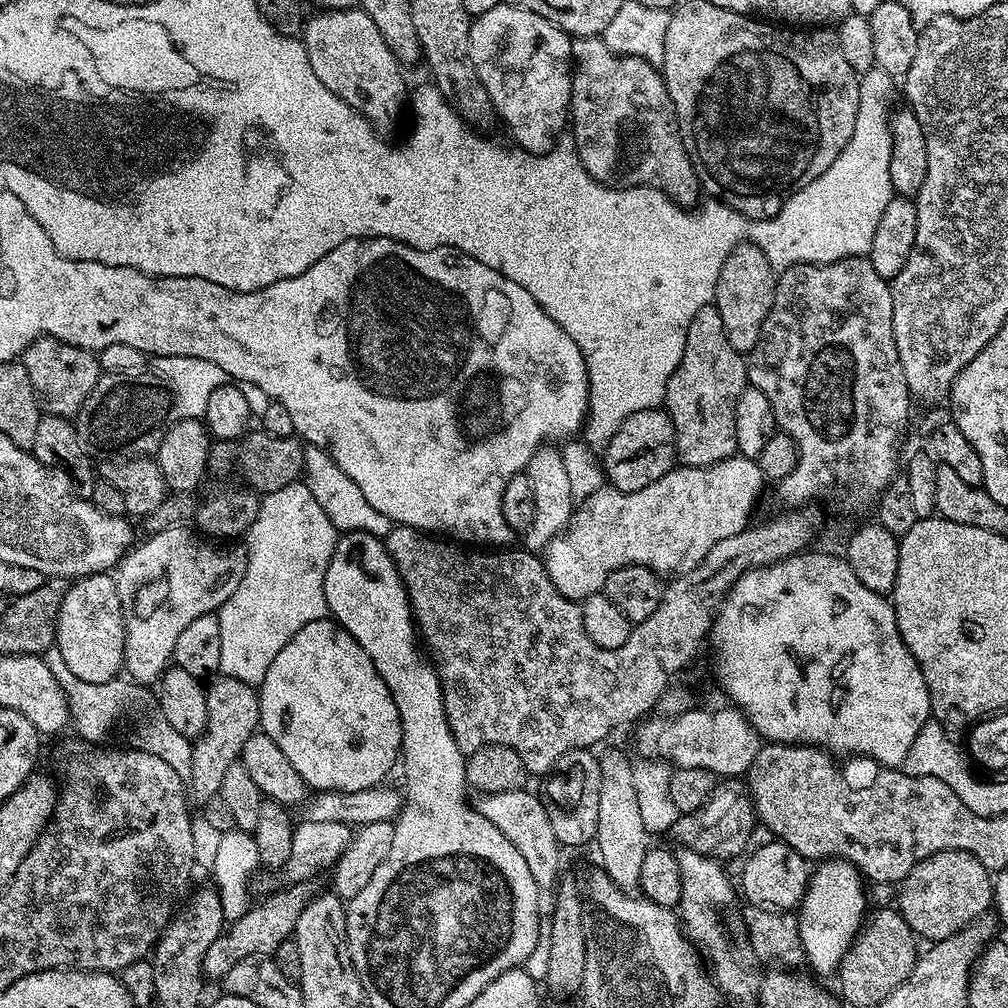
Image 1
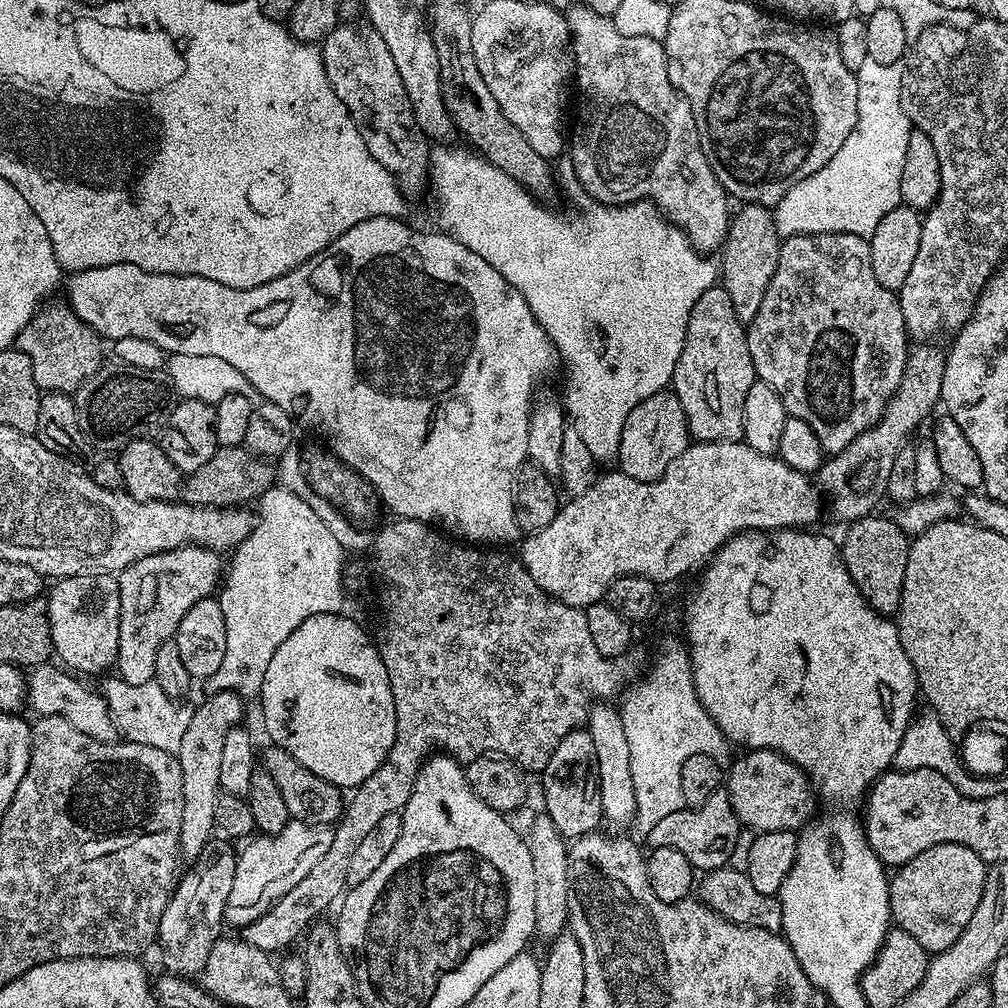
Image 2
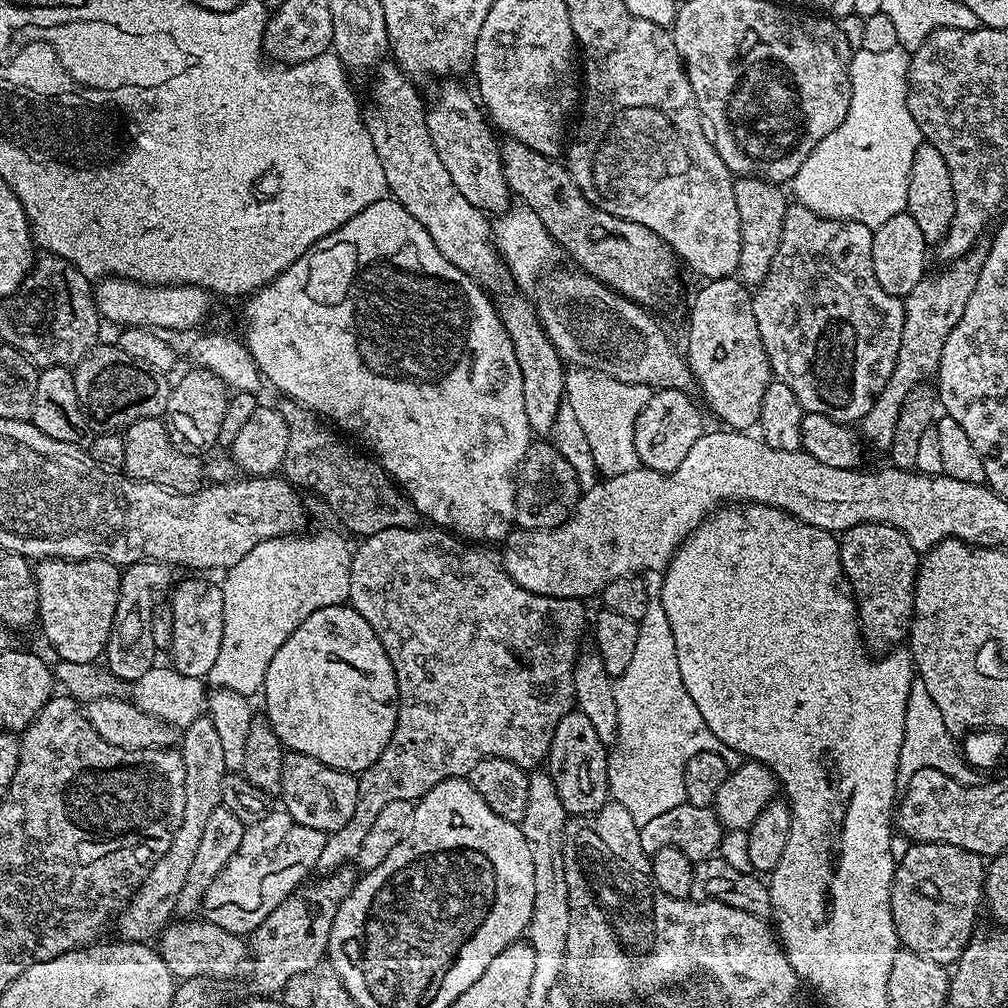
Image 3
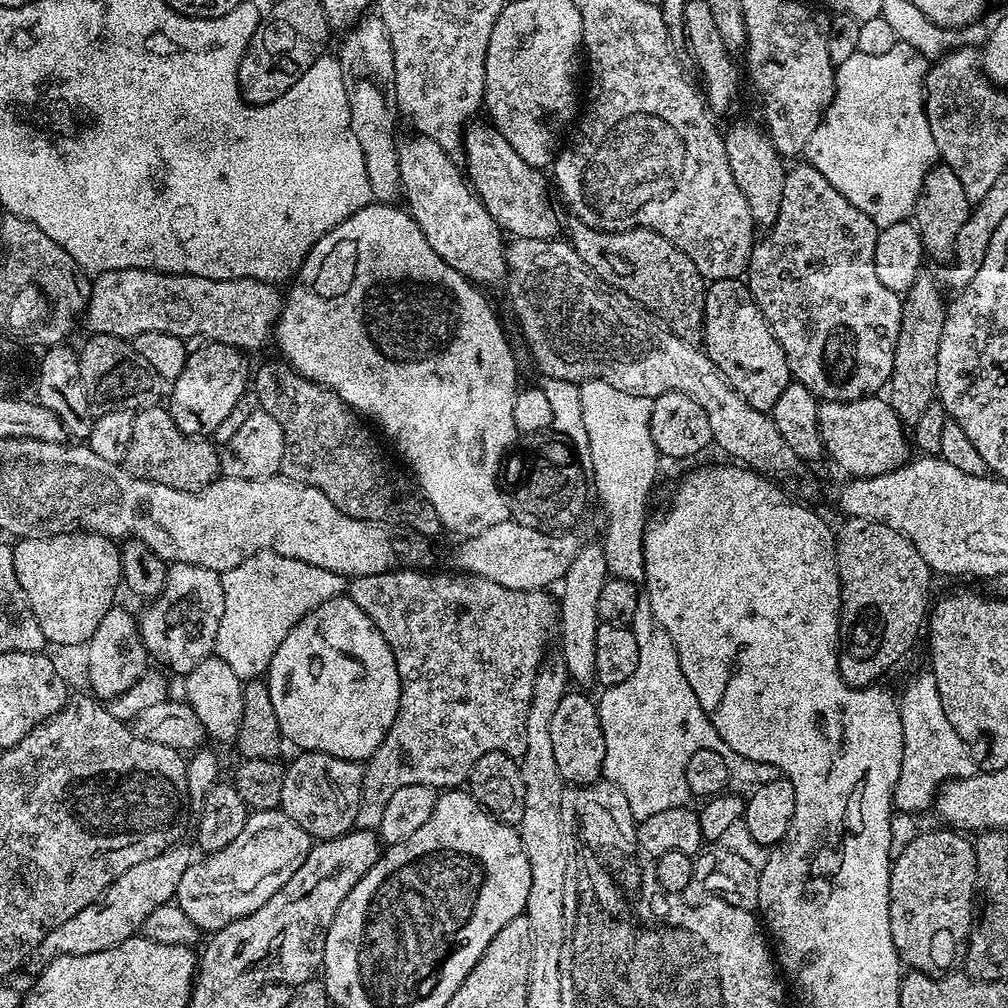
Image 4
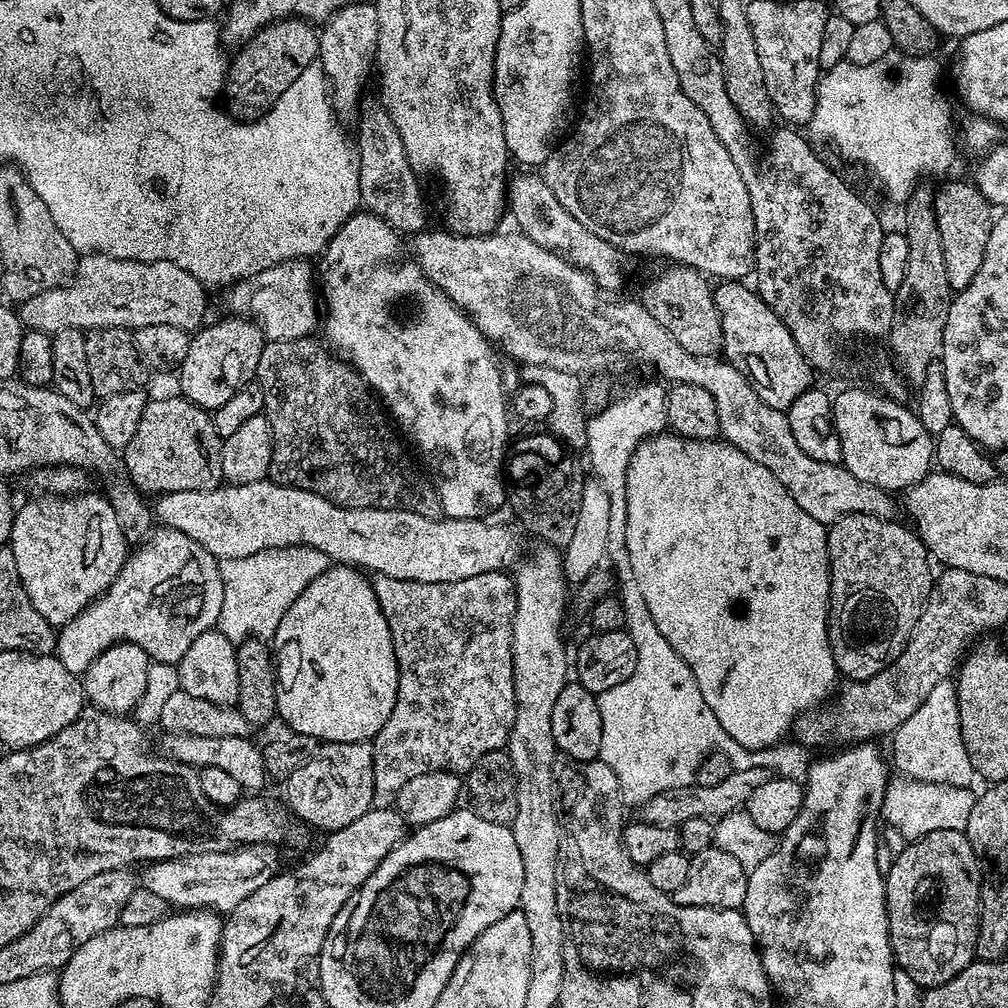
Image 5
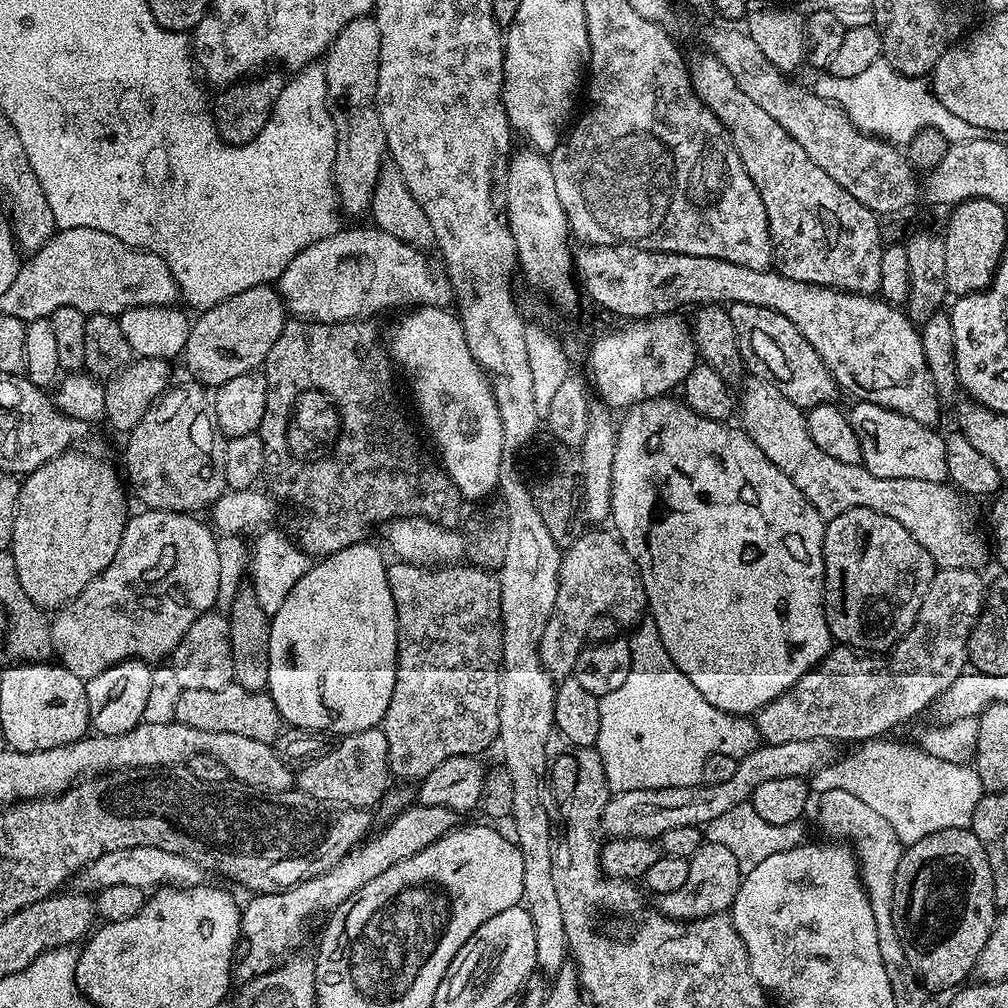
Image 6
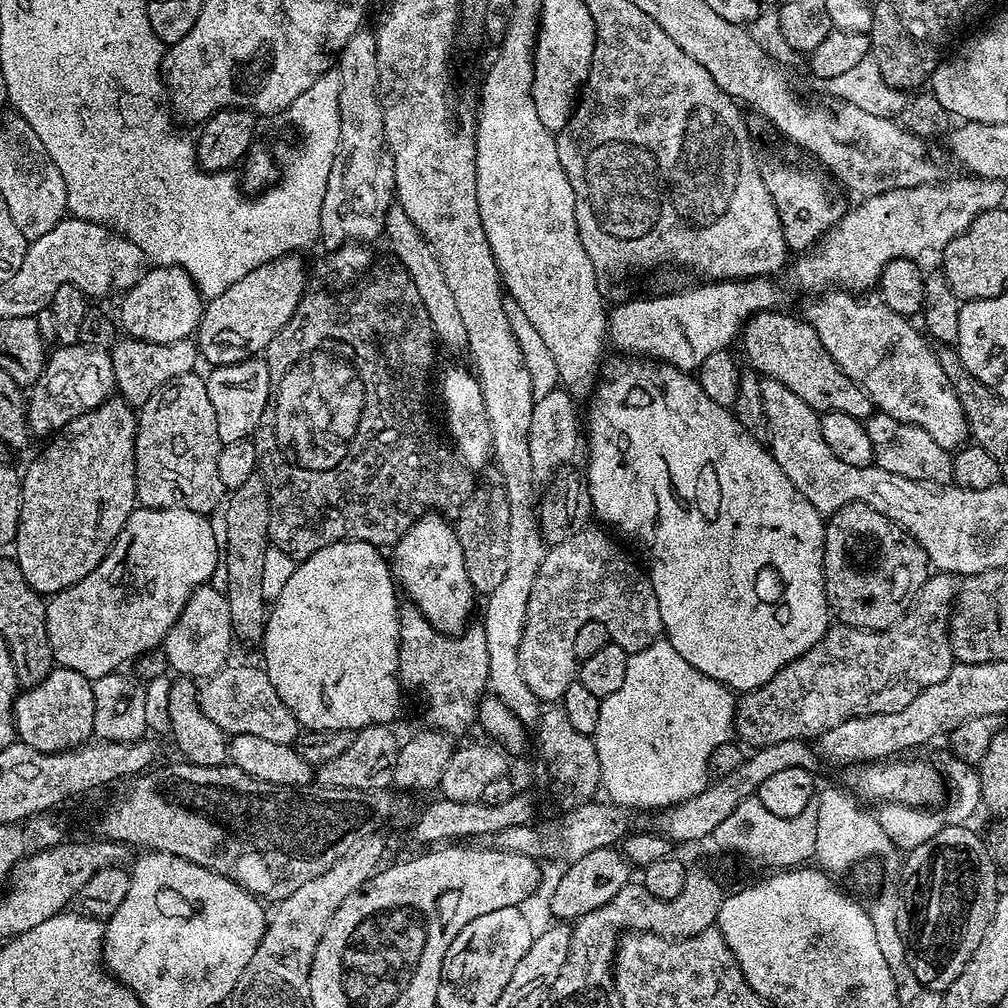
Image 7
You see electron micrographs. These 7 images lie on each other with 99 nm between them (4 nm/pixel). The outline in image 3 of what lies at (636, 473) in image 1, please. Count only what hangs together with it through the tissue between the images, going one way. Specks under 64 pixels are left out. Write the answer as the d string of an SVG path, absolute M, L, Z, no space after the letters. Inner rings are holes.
M678 388L653 391L650 402L646 402L642 414L638 414L638 422L634 422L634 450L643 467L665 474L678 470L682 458L690 454L694 442L704 435L706 425L700 413L701 405L696 405L688 395L687 391Z

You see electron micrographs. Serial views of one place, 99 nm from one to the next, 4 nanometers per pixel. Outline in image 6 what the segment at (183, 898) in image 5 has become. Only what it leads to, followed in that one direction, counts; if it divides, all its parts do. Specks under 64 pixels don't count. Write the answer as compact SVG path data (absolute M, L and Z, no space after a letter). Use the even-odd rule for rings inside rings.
M130 846L126 850L102 854L102 858L87 864L76 873L74 884L81 893L95 894L106 886L138 886L145 890L155 890L161 886L191 886L201 883L201 880L202 869L182 854L158 850L158 846Z

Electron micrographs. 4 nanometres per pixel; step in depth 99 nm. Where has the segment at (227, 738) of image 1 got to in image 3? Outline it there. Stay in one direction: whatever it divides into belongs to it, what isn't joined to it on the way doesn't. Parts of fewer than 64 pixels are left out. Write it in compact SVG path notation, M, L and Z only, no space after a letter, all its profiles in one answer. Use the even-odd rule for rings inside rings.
M201 714L182 730L178 740L178 751L182 758L182 766L186 770L186 806L182 814L182 822L174 832L171 846L149 870L146 878L140 883L135 895L126 903L117 915L119 939L125 943L147 943L153 941L173 919L176 912L178 895L186 884L191 863L198 852L199 840L206 830L207 819L211 812L220 806L222 782L229 775L226 761L222 758L222 745L218 739L218 730L210 717Z

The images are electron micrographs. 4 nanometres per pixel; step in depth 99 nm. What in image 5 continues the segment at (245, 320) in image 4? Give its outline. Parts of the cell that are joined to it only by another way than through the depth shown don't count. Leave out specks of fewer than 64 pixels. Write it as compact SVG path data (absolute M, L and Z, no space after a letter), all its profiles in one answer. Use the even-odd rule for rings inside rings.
M93 252L79 257L78 275L68 283L55 288L47 288L42 294L23 301L19 305L18 315L25 329L49 334L66 328L81 330L127 328L135 330L142 326L158 325L178 326L185 330L196 330L206 320L204 311L208 308L209 289L205 288L202 282L198 282L198 278L194 278L194 274L182 270L182 266L174 266L174 262L166 262L165 260L155 260L154 262L123 260L122 258L107 256L101 252ZM307 259L287 260L281 264L270 266L258 274L248 276L227 289L229 313L255 320L258 327L264 332L265 341L281 340L290 342L303 336L311 337L317 331L322 320L322 308L318 303L318 280L314 275Z

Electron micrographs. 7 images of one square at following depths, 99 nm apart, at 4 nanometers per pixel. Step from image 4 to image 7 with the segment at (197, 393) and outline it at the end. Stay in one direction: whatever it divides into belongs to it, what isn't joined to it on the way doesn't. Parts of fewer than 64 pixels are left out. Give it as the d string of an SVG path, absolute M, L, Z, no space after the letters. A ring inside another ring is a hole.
M303 255L279 256L258 270L250 270L234 286L226 286L222 294L211 297L205 303L198 329L198 352L209 360L209 365L233 364L259 357L275 338L278 330L290 322L298 302L304 296L308 284L308 272L304 269Z

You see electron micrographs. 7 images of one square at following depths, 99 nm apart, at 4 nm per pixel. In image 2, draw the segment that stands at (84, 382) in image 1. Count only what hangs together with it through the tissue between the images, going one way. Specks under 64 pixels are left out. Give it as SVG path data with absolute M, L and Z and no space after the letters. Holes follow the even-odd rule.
M45 303L39 312L32 315L28 325L18 334L15 347L20 348L26 358L30 358L30 366L34 366L34 382L41 393L72 394L105 363L106 344L92 327L78 318L78 314L67 303L52 303Z

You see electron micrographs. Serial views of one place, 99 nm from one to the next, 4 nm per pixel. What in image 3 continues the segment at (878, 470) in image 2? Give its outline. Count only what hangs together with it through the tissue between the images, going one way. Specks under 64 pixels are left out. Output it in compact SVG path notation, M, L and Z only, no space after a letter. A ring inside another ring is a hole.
M984 242L977 243L976 247L970 249L965 256L958 257L957 260L945 263L944 268L940 268L936 273L925 275L914 290L910 290L908 296L903 297L904 302L904 321L902 322L902 342L898 346L898 358L894 362L894 374L890 374L890 382L882 386L882 394L874 402L874 406L863 418L862 436L865 441L868 440L874 447L880 450L886 450L892 445L894 438L894 426L898 426L898 414L906 402L906 398L912 393L913 388L921 387L925 382L931 381L940 368L940 359L942 358L942 346L946 346L946 338L950 338L950 330L958 326L958 318L962 318L962 310L966 310L966 302L970 294L974 294L974 286L978 282L978 274L982 270L982 262L986 262L988 253L988 244Z

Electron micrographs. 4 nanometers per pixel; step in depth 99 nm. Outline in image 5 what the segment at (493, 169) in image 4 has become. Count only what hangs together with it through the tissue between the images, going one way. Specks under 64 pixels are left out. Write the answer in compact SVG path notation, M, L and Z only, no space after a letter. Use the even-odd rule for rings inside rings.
M524 170L521 176L513 175L510 180L510 216L516 219L515 227L525 236L546 250L565 256L572 264L588 272L599 288L609 294L619 293L624 284L624 272L620 269L621 249L608 244L606 238L598 238L594 230L582 226L574 214L570 214L558 202L554 190L544 180L543 175L532 170Z

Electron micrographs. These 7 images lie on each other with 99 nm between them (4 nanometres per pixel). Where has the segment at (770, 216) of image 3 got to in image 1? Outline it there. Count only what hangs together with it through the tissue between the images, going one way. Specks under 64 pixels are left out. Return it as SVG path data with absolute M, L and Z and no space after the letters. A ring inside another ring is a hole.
M755 242L737 244L726 262L720 265L714 303L718 314L722 314L726 338L730 338L730 346L734 346L736 352L747 354L758 342L762 322L774 302L777 279L777 269Z

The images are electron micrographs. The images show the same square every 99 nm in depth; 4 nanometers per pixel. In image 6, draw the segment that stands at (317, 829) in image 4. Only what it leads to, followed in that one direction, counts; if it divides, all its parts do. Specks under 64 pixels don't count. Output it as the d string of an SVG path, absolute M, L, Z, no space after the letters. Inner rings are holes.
M383 727L339 737L328 752L318 758L318 762L310 762L299 769L294 784L310 798L323 800L332 806L368 810L379 805L390 787L388 747Z

